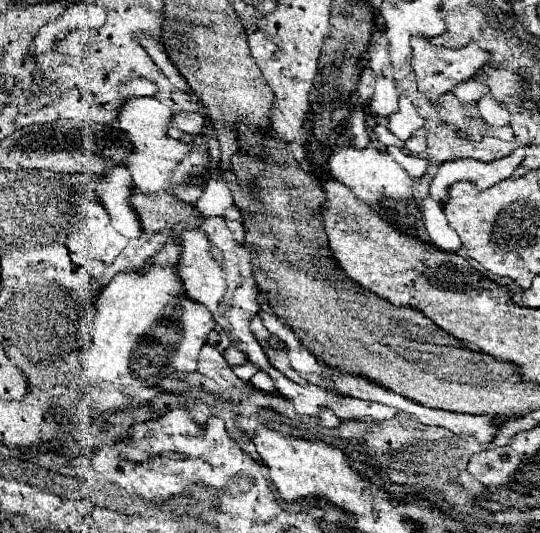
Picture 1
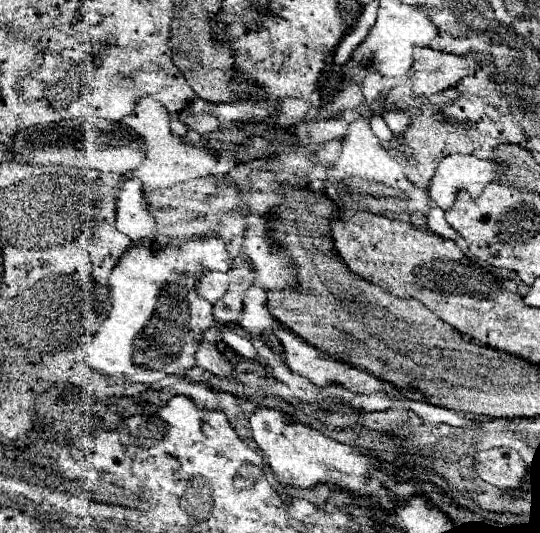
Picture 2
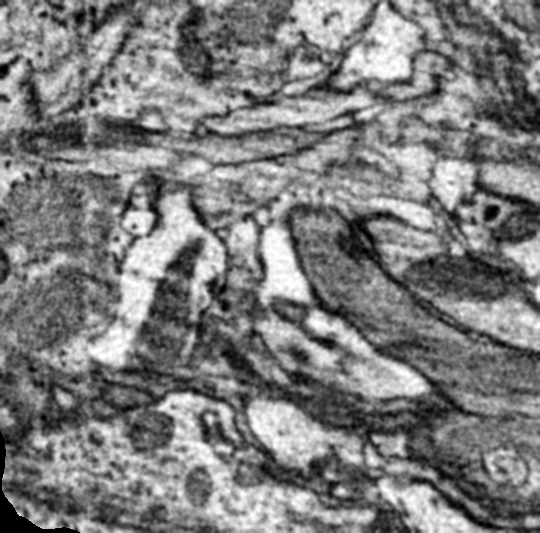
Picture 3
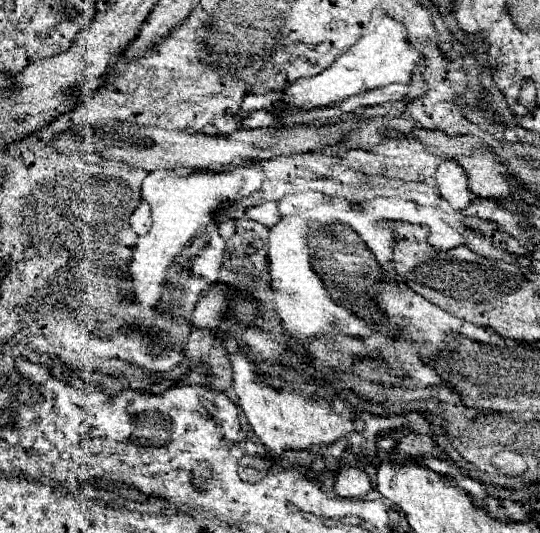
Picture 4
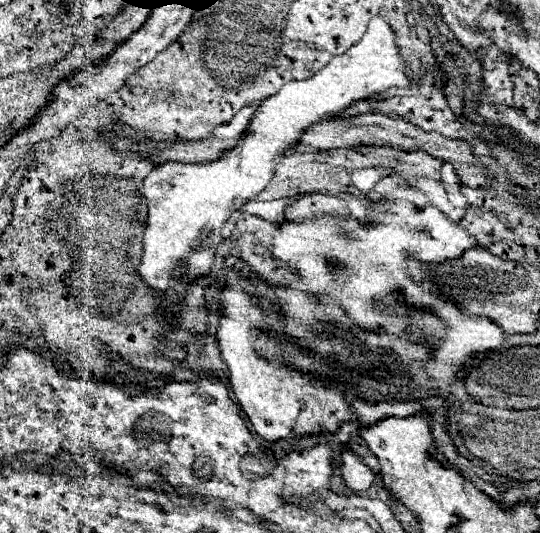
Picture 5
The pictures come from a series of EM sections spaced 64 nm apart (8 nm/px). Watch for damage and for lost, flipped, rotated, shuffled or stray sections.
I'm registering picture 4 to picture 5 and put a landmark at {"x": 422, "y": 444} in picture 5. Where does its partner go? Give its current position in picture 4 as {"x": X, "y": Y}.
{"x": 422, "y": 444}

